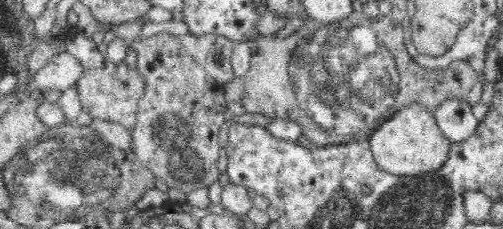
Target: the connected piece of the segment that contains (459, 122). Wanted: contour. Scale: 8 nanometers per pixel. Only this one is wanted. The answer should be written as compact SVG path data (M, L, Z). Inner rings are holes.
M445 100L437 110L434 117L441 132L453 143L465 140L476 130L479 124L471 113L471 106L466 100Z

